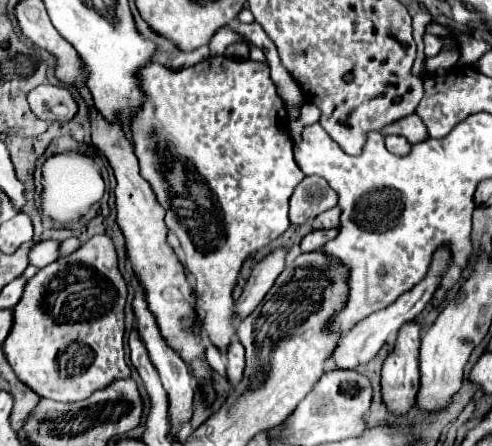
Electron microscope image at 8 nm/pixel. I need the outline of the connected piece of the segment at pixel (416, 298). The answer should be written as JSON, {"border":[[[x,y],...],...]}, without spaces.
{"border":[[[439,249],[439,251],[435,253],[435,257],[433,257],[433,265],[431,265],[427,277],[425,277],[421,283],[417,283],[411,291],[403,293],[403,295],[401,295],[393,305],[389,305],[387,309],[369,315],[369,317],[365,319],[365,323],[359,323],[359,325],[355,325],[349,333],[345,333],[345,335],[339,339],[335,351],[331,353],[331,361],[335,363],[335,367],[337,367],[337,369],[355,369],[357,365],[365,365],[367,361],[371,361],[371,359],[377,355],[377,351],[385,345],[385,341],[387,341],[393,333],[397,333],[403,323],[411,321],[415,315],[419,315],[419,313],[429,305],[431,295],[435,293],[435,287],[439,285],[439,279],[441,279],[441,275],[443,275],[443,271],[447,269],[447,263],[449,263],[449,251],[447,251],[447,249]]]}

